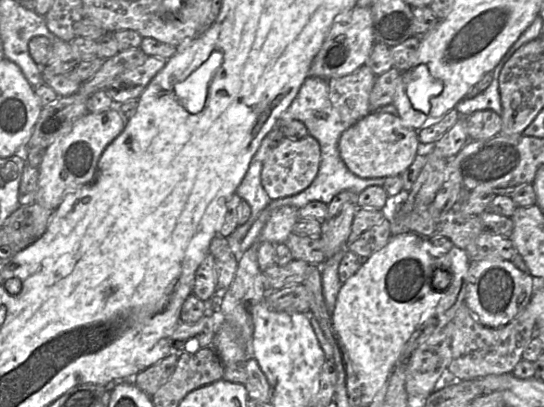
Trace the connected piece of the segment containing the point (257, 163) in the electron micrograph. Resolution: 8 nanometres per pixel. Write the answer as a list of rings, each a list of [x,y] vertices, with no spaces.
[[[265,140],[260,149],[253,156],[249,168],[236,189],[236,194],[246,201],[251,208],[251,216],[248,221],[239,225],[230,235],[231,238],[242,241],[260,212],[271,202],[268,194],[261,184],[261,170],[267,153],[271,149],[268,140]]]

